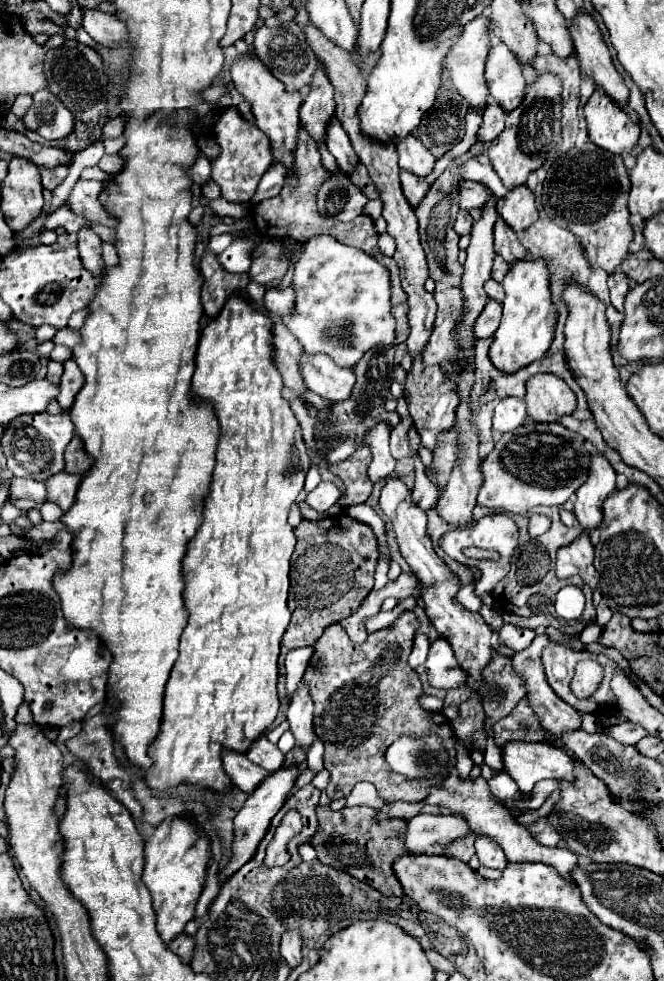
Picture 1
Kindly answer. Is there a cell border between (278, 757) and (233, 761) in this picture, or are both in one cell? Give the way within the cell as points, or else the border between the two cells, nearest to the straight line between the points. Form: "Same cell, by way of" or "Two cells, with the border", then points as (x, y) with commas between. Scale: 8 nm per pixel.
Two cells, with the border (246, 753), (247, 758), (251, 762), (253, 762), (253, 764), (257, 764), (258, 767), (264, 768), (268, 772)

